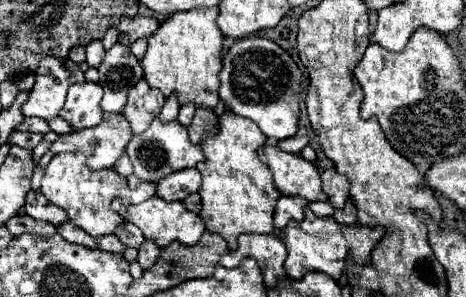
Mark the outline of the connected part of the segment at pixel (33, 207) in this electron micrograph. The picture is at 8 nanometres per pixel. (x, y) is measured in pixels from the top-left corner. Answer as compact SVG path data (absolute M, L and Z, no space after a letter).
M30 191L26 195L26 203L24 203L24 213L34 217L34 219L40 219L40 221L48 221L52 225L58 225L58 223L64 223L68 221L64 217L64 211L56 209L56 205L48 205L46 197L38 191Z

